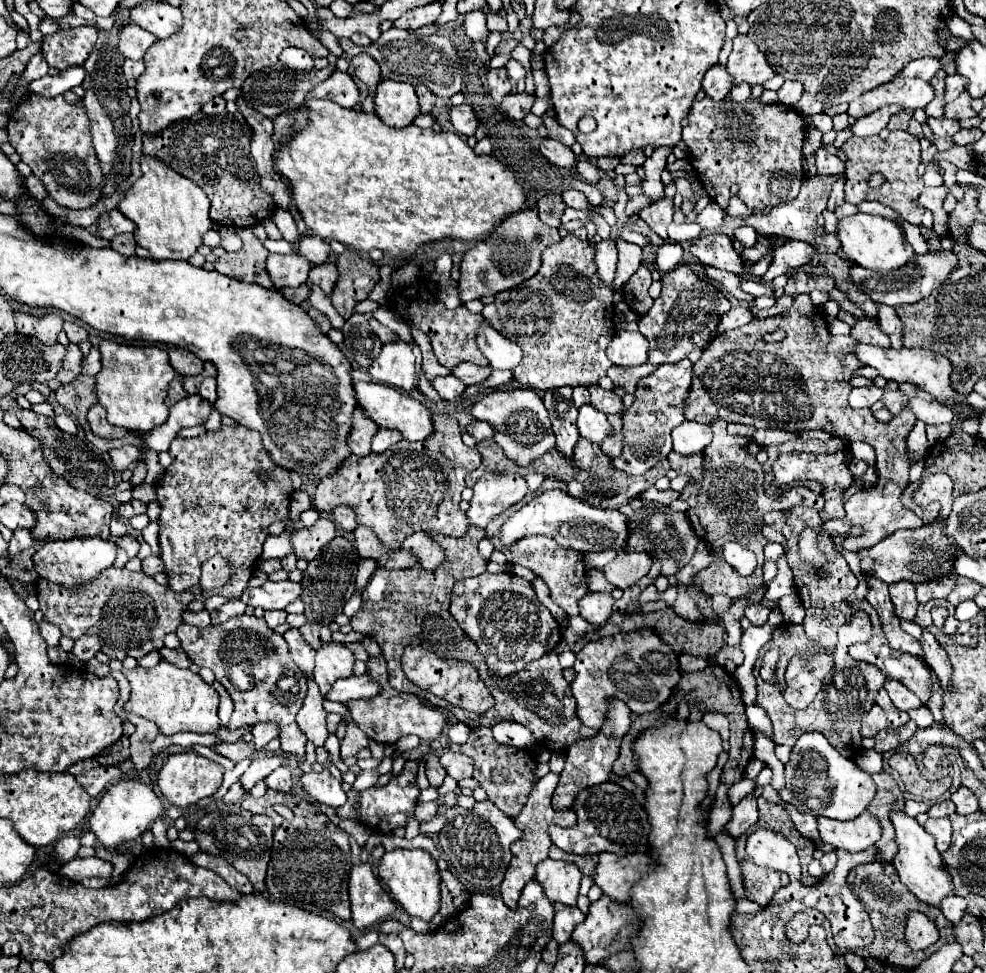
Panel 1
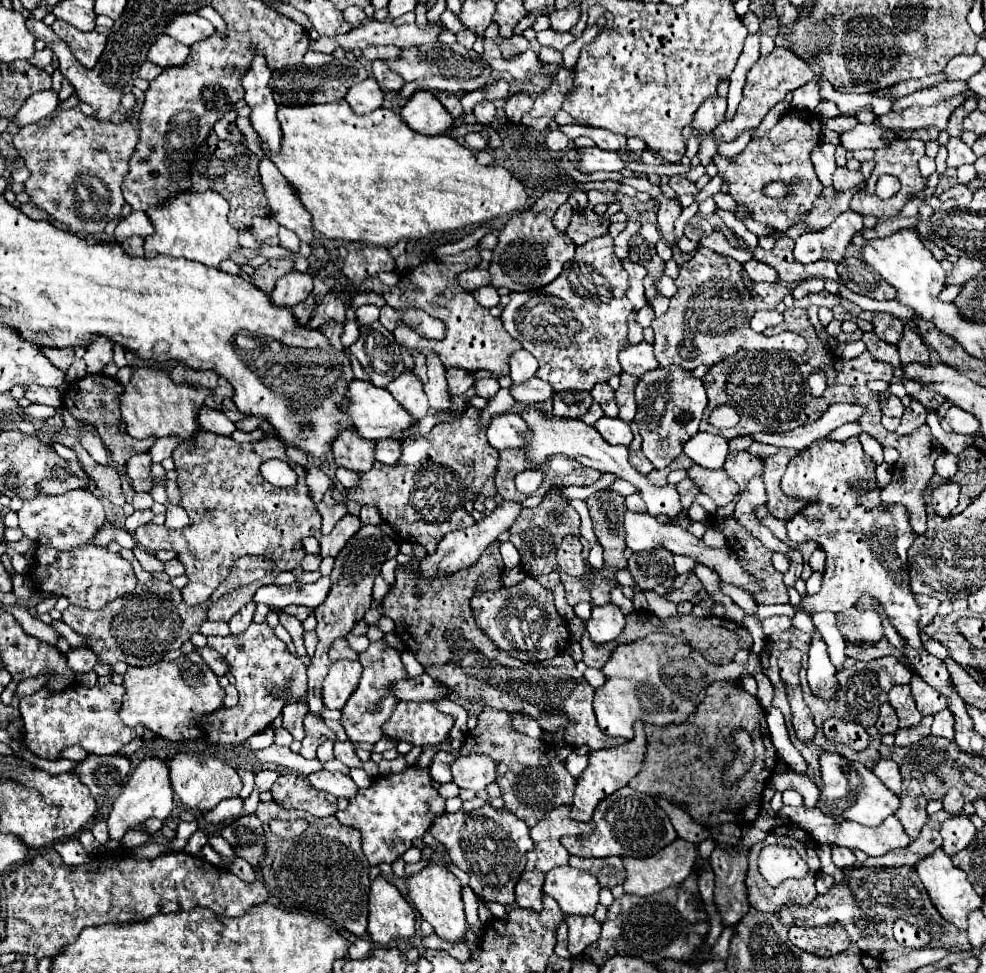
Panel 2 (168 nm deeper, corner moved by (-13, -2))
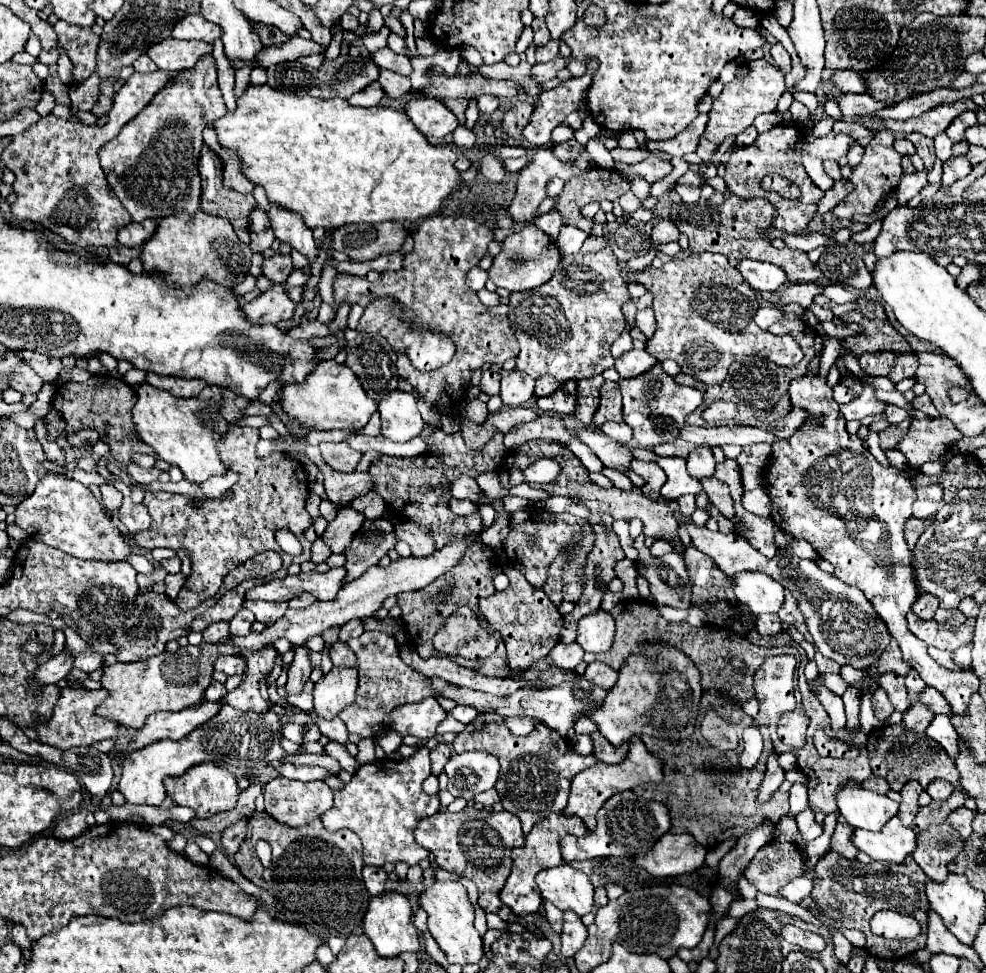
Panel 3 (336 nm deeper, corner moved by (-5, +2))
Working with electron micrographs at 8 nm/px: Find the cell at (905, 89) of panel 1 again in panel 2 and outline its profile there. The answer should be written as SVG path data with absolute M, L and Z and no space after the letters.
M952 96L932 106L910 106L900 112L892 110L884 116L878 116L878 124L896 134L900 130L914 130L914 128L926 128L926 126L936 126L938 130L944 130L948 116L962 102L964 102L964 96Z

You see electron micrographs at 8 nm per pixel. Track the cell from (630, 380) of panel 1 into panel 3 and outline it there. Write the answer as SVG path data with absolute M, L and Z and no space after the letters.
M604 382L600 390L600 406L594 412L594 426L600 428L604 422L622 420L622 398L616 382Z

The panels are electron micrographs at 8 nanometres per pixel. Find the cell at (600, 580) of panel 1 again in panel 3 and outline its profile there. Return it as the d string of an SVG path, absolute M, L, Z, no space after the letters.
M658 606L658 612L660 612L660 616L664 616L666 620L674 620L674 622L684 622L684 620L688 618L688 612L686 612L686 610L676 610L676 608Z

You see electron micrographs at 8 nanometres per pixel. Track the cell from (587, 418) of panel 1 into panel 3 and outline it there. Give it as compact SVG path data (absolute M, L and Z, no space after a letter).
M606 422L606 426L602 426L602 432L616 442L622 442L622 444L632 442L632 428L626 422Z

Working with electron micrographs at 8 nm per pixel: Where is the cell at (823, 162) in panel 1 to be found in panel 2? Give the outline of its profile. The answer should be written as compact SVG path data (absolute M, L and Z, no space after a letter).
M840 166L834 172L834 188L840 190L840 192L842 190L848 190L848 188L854 188L862 180L864 178L862 178L862 172L860 170L848 170L846 166Z

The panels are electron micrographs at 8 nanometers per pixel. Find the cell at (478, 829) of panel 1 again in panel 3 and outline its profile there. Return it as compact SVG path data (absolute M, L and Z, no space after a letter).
M466 806L458 814L440 812L418 824L416 842L424 846L428 852L436 854L436 862L444 870L476 882L478 892L480 892L480 906L486 912L494 912L502 920L510 918L512 910L500 902L498 892L504 886L510 874L510 868L512 868L510 852L514 848L524 846L524 834L520 828L520 820L514 814L506 810L488 812L484 808L474 808L474 806Z

